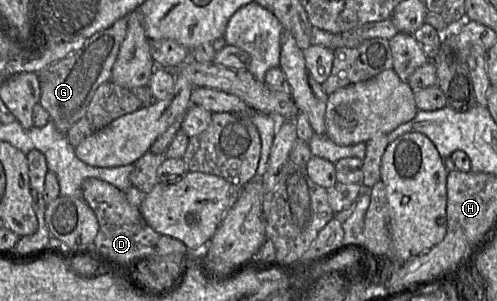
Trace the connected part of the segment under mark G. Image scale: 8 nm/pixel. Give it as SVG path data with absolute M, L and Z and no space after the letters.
M127 17L120 18L107 29L99 31L88 38L79 50L36 73L40 85L39 104L48 112L50 120L54 123L58 131L66 134L84 116L97 88L104 82L111 81L112 68L126 34Z

